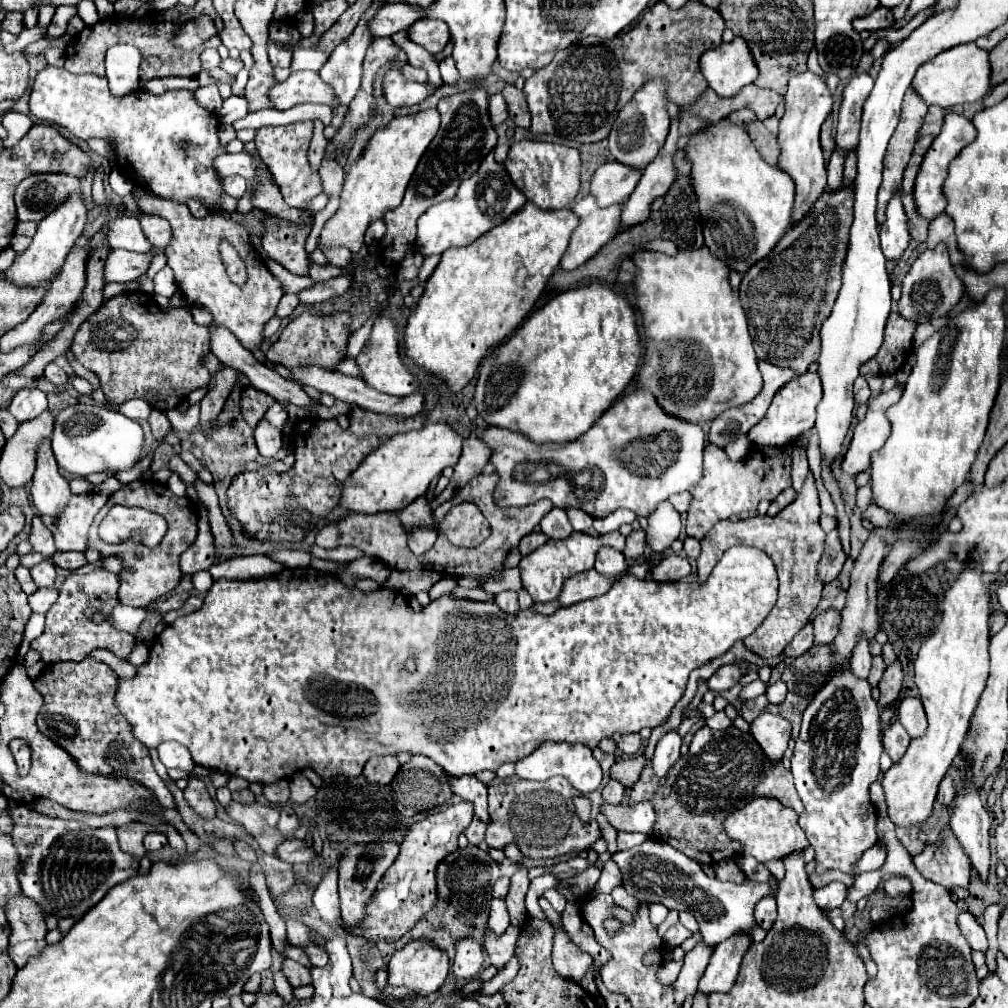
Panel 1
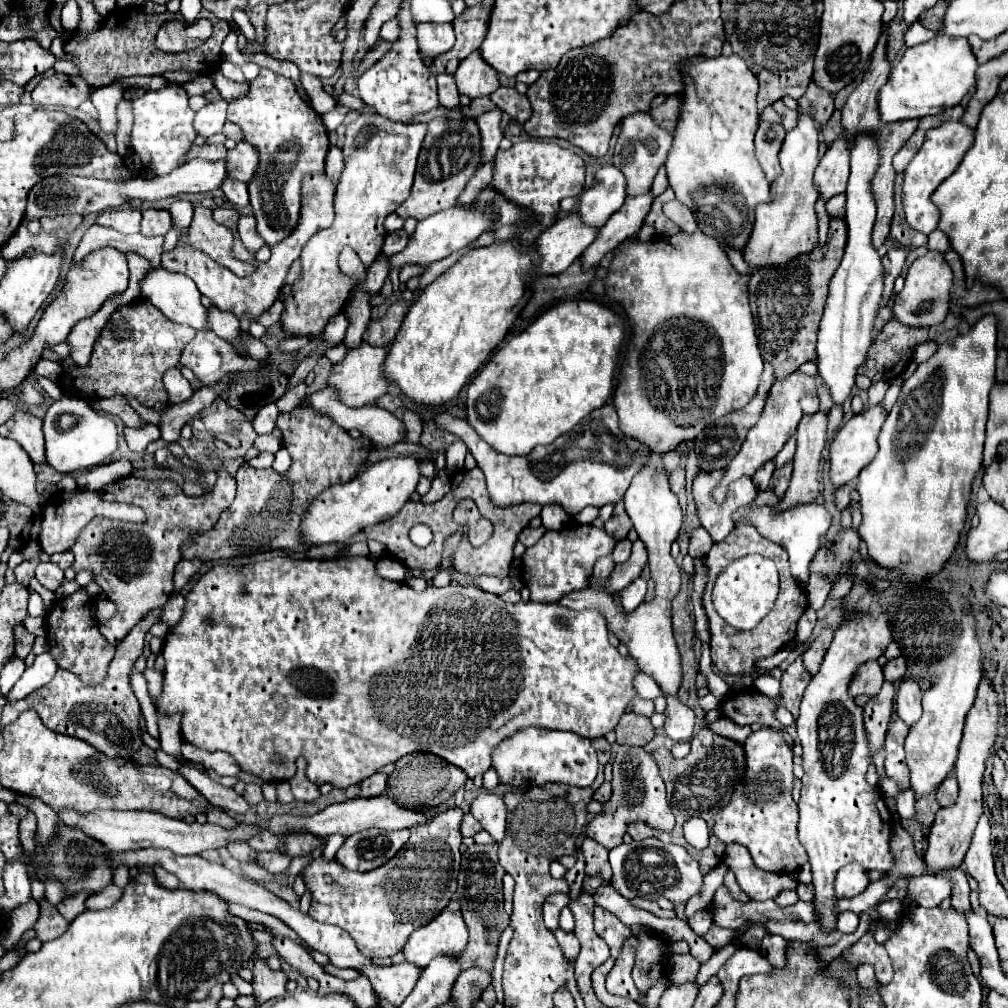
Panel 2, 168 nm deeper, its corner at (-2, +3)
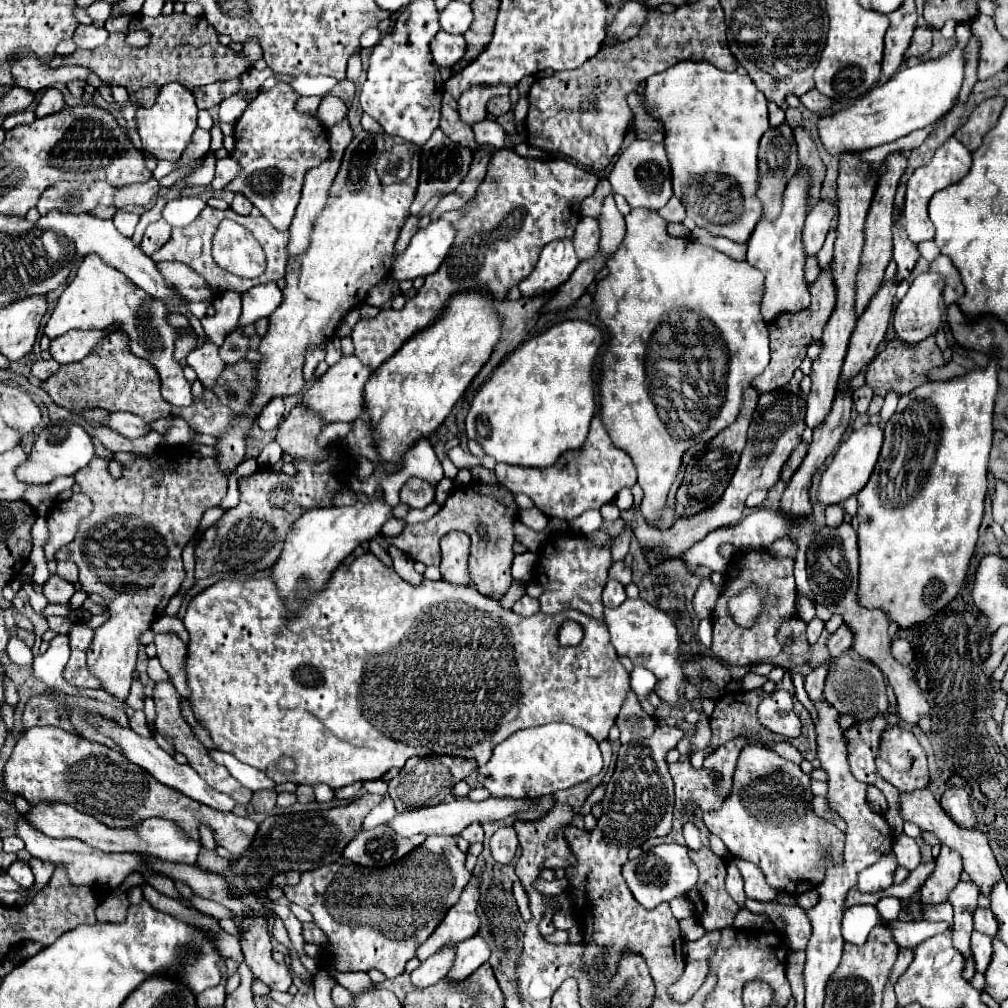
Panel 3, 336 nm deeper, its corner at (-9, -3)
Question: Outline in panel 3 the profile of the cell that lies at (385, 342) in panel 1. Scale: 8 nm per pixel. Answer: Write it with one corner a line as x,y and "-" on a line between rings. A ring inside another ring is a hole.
356,356
342,358
336,366
328,368
328,372
324,376
320,376
318,380
312,382
312,386
302,396
302,404
308,406
308,410
314,410
314,414
318,414
322,418
322,422
326,422
326,424
352,422
354,418
364,414
362,392
364,392
364,384
368,382
370,374
372,374
370,368
364,366

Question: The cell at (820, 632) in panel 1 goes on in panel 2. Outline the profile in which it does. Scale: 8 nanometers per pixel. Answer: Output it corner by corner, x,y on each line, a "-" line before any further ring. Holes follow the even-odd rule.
825,626
821,630
821,634
807,646
807,650
803,652
803,660
805,660
805,666
811,674
815,674
823,662
823,656
831,644
831,638
833,638
833,628
831,626

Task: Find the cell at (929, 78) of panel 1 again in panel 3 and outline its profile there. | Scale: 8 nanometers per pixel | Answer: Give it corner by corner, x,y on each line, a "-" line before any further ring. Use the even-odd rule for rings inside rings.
958,24
956,26
958,46
950,50
944,58
920,62
916,66
898,70
888,82
872,88
862,98
854,100
846,108
824,114
818,120
818,136
822,146
832,156
840,156
846,152
864,152
888,142
894,142
902,136
908,136
914,130
926,128
946,112
950,112
952,102
958,98
964,80
964,48
970,40
970,26

